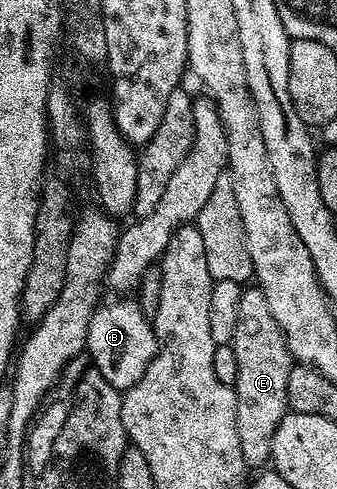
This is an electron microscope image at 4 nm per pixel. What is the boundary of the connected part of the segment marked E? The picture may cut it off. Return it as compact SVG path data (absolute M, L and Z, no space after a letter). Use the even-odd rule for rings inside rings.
M256 285L247 286L243 290L240 299L240 321L232 346L236 353L236 365L240 365L240 373L233 385L234 392L238 394L240 449L244 449L244 457L251 468L262 469L271 462L270 454L276 431L282 418L288 414L288 373L292 373L296 360L290 354L280 325L276 325L276 317L272 317L272 309L268 309L268 297L264 297L264 293Z

